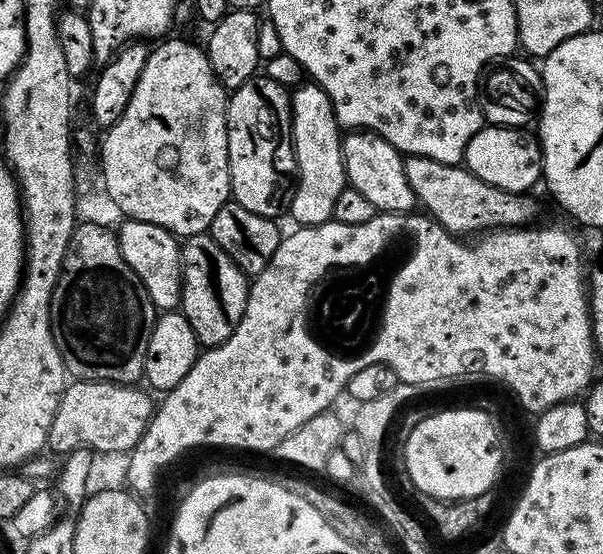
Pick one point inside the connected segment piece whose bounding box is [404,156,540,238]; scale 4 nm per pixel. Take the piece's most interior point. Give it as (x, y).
(454, 197)

